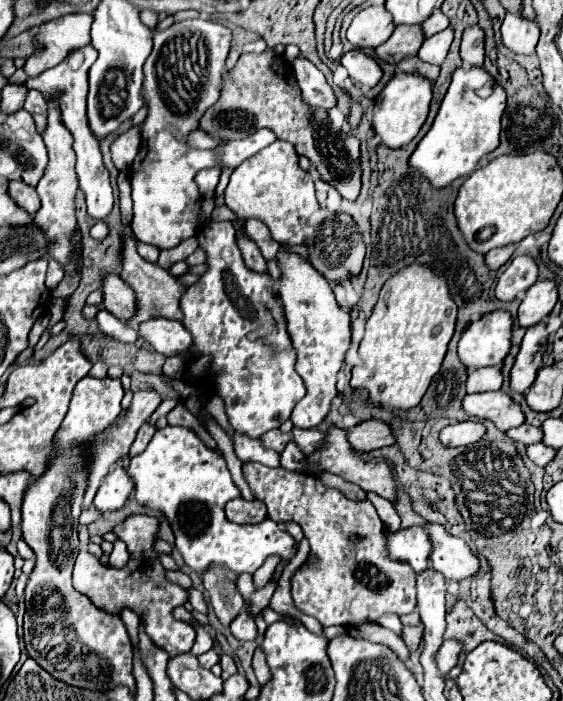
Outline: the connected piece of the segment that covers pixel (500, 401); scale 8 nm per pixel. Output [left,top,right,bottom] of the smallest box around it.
[463,392,523,430]

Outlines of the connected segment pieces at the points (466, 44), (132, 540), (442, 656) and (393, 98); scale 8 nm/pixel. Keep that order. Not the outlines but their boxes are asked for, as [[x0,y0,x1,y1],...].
[[461,26,483,66],[73,516,195,656],[433,640,461,674],[373,74,433,148]]

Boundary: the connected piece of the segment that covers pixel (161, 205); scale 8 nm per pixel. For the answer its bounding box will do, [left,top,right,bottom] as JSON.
[131,20,277,250]

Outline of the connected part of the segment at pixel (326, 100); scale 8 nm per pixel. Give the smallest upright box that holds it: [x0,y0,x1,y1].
[289,56,335,108]

